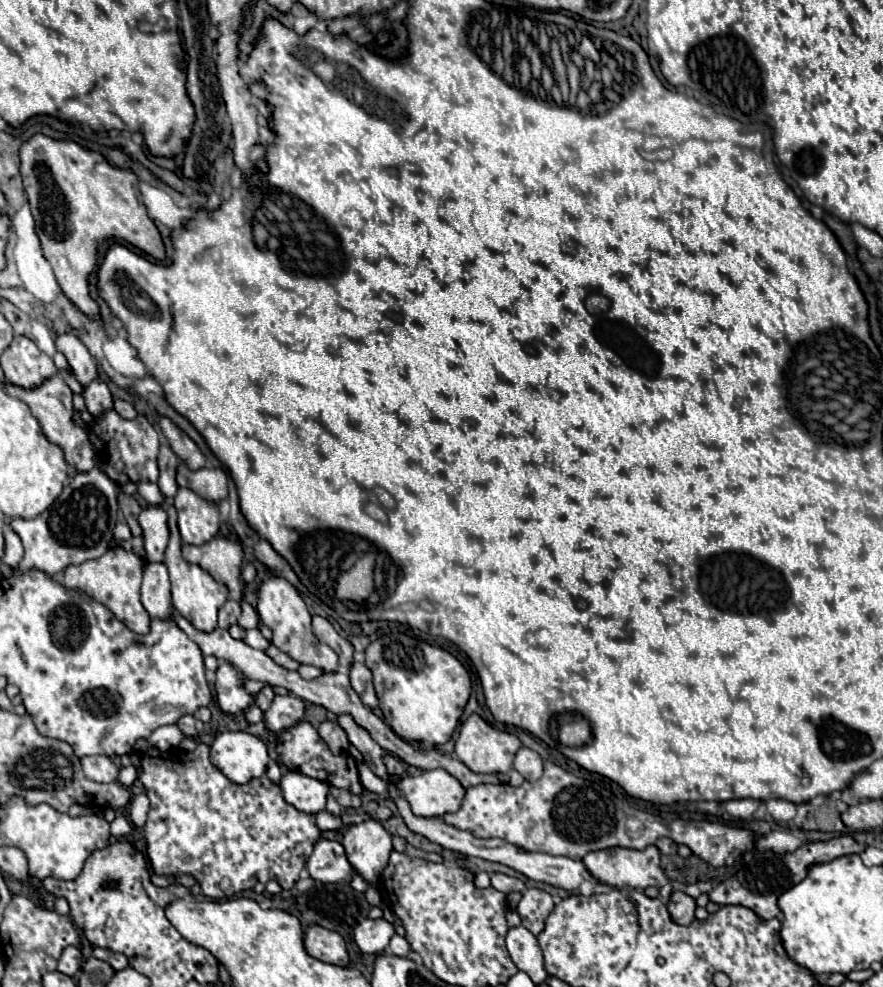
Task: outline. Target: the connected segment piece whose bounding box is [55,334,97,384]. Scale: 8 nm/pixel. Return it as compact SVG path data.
M57 334L55 348L67 358L75 378L81 384L87 384L87 380L95 380L97 376L97 364L91 358L85 344L75 334Z

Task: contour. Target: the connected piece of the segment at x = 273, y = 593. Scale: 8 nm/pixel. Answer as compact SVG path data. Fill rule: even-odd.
M271 576L269 580L261 582L259 596L257 596L257 614L273 630L271 644L275 644L279 650L287 652L293 660L297 660L301 664L311 664L311 666L323 670L325 674L337 672L339 660L337 660L335 652L329 646L321 646L317 636L311 632L311 614L303 602L303 598L299 596L299 592L285 578Z

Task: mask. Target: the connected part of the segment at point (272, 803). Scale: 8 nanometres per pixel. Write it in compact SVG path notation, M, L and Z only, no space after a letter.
M199 744L193 752L181 752L181 750L167 750L167 752L161 752L159 748L151 746L147 748L143 754L141 754L141 770L137 774L137 780L141 782L141 786L145 788L145 794L149 796L151 800L151 810L149 810L149 818L147 818L147 824L145 824L145 842L147 842L147 858L149 858L149 864L153 868L155 874L161 874L161 876L167 876L167 878L175 878L175 876L193 876L195 882L201 886L203 894L209 896L209 898L215 898L215 900L221 900L221 898L231 898L243 890L249 890L253 888L257 882L269 882L269 880L275 880L279 882L279 886L283 890L291 890L295 886L295 882L299 880L299 872L305 868L305 862L307 858L311 856L313 852L313 846L315 842L319 840L321 836L321 830L317 828L315 824L315 816L311 814L305 814L305 812L299 812L297 808L291 808L291 804L287 804L279 792L279 786L275 782L271 782L265 774L259 776L259 778L253 778L249 780L247 784L239 786L231 780L227 780L209 760L209 746L207 744Z

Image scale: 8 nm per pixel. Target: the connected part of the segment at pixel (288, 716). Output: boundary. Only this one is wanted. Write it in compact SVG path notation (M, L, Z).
M293 694L275 696L271 708L265 712L265 724L271 730L287 730L305 718L305 702Z

